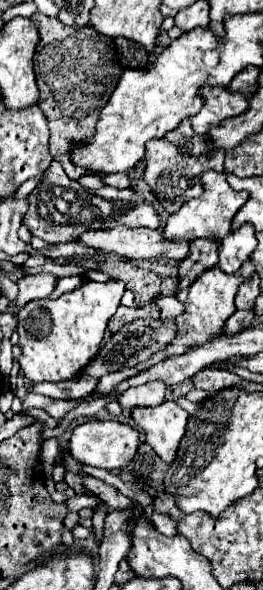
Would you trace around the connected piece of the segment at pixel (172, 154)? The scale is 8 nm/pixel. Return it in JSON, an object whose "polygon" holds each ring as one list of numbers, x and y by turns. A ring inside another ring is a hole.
{"polygon":[[154,139,146,145,144,179,150,185,156,199,160,201,160,205,168,213,176,213,186,201,190,201,192,197,198,197,202,193,200,173,204,173,206,169,212,169,218,173,224,171,224,149,216,149,216,153,210,153,210,155,194,157,184,151,178,151,178,147,174,147,168,139]]}

